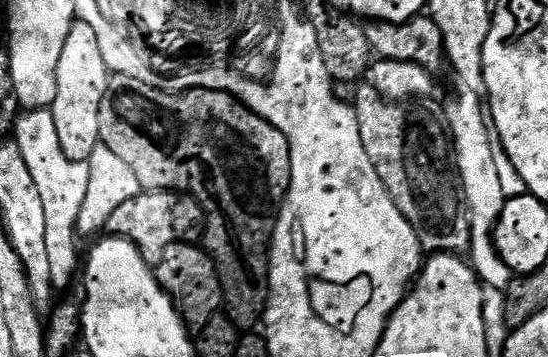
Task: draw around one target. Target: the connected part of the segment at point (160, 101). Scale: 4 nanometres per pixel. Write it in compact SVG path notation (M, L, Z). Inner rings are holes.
M110 74L106 79L104 100L100 100L100 136L99 143L108 147L119 160L124 160L132 172L136 172L136 180L140 180L143 191L148 190L177 190L179 194L190 194L202 205L204 215L204 249L218 269L218 279L222 285L222 301L225 317L229 318L239 328L254 328L263 321L266 313L266 302L270 298L270 243L274 241L274 225L278 222L278 212L292 180L292 156L290 142L282 130L277 130L272 123L264 120L256 112L252 112L244 103L239 102L223 90L185 90L183 94L169 94L163 90L144 84L144 80L136 80L132 76ZM234 146L247 146L250 154L238 150Z

